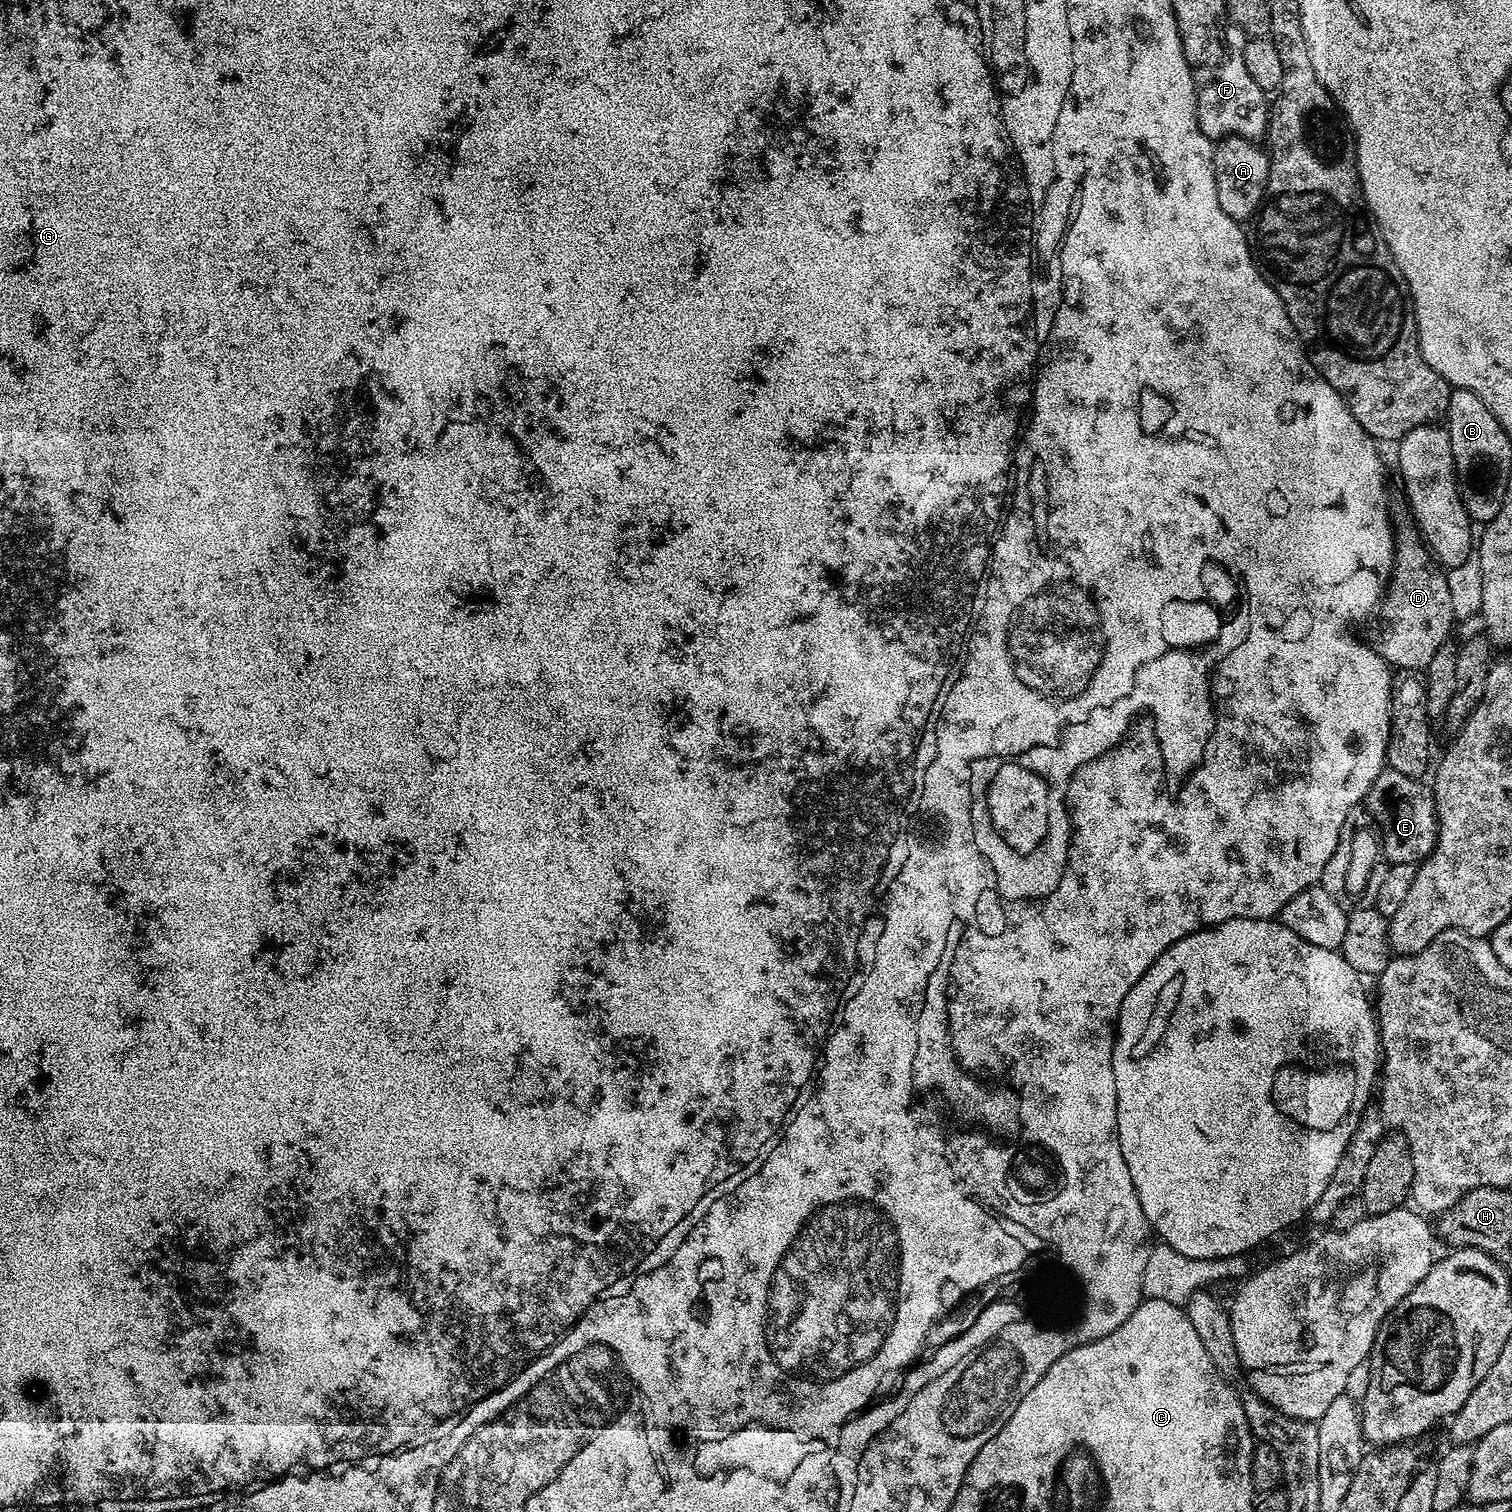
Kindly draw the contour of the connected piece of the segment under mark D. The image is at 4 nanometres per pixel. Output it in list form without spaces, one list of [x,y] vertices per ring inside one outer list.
[[[1397,519],[1394,524],[1396,538],[1396,557],[1392,563],[1392,571],[1388,577],[1387,589],[1378,605],[1380,629],[1376,632],[1374,647],[1376,653],[1393,669],[1418,668],[1427,669],[1428,663],[1438,654],[1443,644],[1449,643],[1448,635],[1452,632],[1454,617],[1450,606],[1450,586],[1445,569],[1437,564],[1436,557],[1428,550],[1419,530],[1411,519]]]

